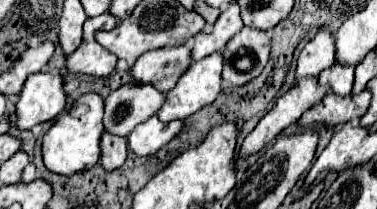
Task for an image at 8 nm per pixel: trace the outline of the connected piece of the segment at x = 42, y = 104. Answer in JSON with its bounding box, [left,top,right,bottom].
[16,68,66,130]

